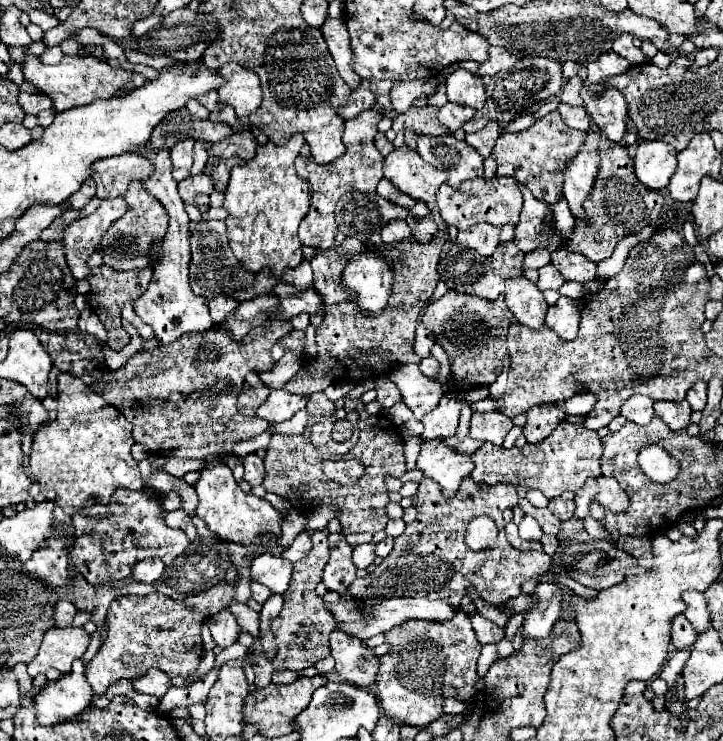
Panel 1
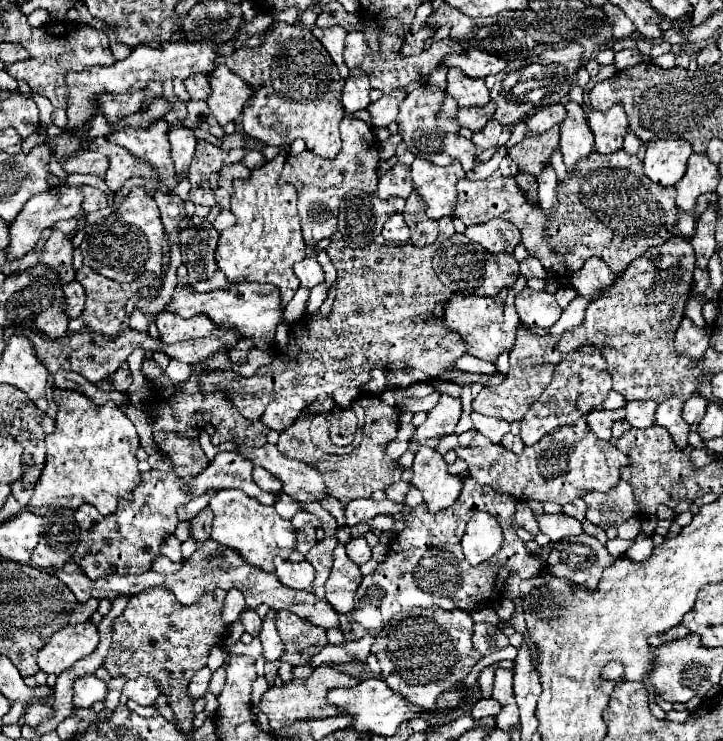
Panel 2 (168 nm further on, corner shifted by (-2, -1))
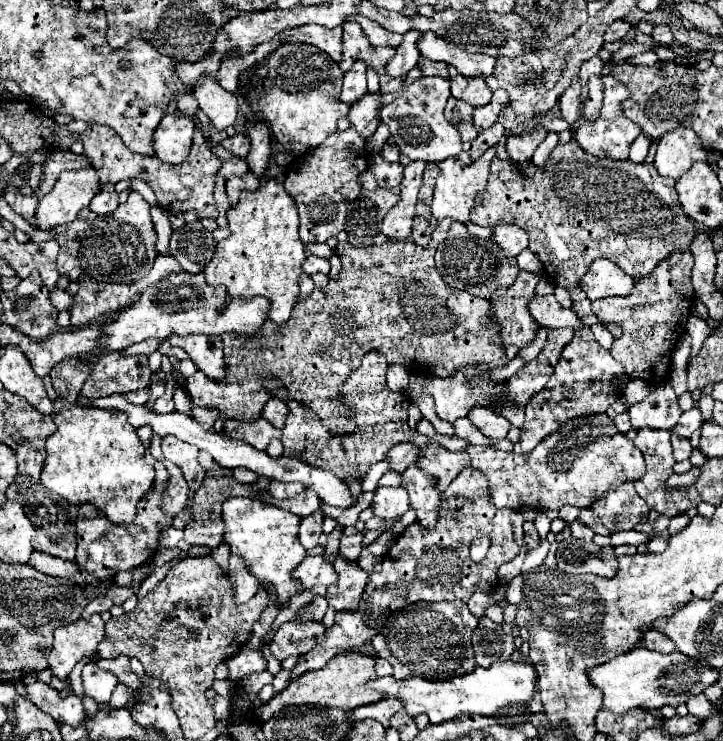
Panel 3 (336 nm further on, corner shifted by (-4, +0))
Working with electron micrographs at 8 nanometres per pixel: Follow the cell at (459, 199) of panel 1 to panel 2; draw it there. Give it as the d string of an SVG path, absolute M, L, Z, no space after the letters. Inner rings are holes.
M624 149L610 155L592 151L588 157L584 157L578 163L578 169L574 169L574 173L568 173L566 179L558 185L558 203L550 215L546 215L540 209L540 205L530 205L530 201L526 201L526 195L522 195L522 189L518 189L516 179L504 177L500 171L494 171L490 177L482 181L460 179L456 189L458 189L458 205L454 217L458 217L464 225L486 223L496 217L514 223L522 231L524 247L534 257L538 257L548 271L560 277L578 271L586 263L586 259L594 255L602 257L608 263L608 267L620 275L646 249L670 241L670 237L676 235L676 223L680 217L680 209L674 201L676 189L662 187L650 181L644 173L642 161L636 155L628 155Z

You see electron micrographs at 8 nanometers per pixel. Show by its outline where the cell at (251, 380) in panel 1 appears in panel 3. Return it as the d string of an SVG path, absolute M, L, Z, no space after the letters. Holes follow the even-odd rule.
M348 240L338 242L334 252L342 260L340 278L330 280L328 288L314 290L302 304L292 310L292 316L284 324L274 324L266 320L262 334L256 338L232 336L224 334L224 362L226 374L222 380L214 380L204 376L204 372L196 372L186 380L186 388L196 406L214 406L220 412L222 420L234 418L244 422L254 422L260 418L264 404L272 398L272 394L262 386L268 376L278 378L286 394L306 404L314 410L322 424L336 424L334 418L346 412L346 400L342 396L342 386L350 374L360 368L362 358L376 350L386 356L388 364L402 364L410 372L426 372L426 376L454 376L466 366L474 366L480 372L500 368L508 364L504 348L500 340L496 340L496 328L488 324L488 300L472 296L470 292L456 290L440 278L436 270L436 252L430 256L428 248L416 246L412 242L386 242L382 246L354 248Z

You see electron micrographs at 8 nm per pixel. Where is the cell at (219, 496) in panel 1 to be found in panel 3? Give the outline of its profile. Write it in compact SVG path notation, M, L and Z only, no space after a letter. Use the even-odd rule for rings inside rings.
M234 496L222 502L222 520L222 542L230 546L230 556L242 558L250 574L264 580L264 584L272 584L282 606L286 606L294 594L300 594L300 584L292 578L292 570L306 558L306 550L298 540L300 518L296 514L254 498Z

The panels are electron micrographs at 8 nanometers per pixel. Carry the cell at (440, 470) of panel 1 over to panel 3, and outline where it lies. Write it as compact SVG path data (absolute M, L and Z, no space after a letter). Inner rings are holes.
M412 464L402 474L402 486L408 488L410 508L416 510L418 522L432 528L438 522L438 512L442 506L442 494L438 492L438 480L426 474L420 466Z

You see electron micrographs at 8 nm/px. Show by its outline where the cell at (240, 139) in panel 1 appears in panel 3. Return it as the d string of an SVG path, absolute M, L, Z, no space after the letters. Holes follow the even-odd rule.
M90 124L86 132L80 136L84 144L84 156L90 160L90 164L98 170L100 184L116 184L118 180L128 178L140 178L144 180L156 194L162 208L170 210L196 210L198 218L216 218L218 210L212 198L212 186L216 180L216 174L222 166L222 162L206 148L204 136L196 130L194 132L194 144L188 154L188 160L184 164L166 164L156 156L142 156L136 152L130 152L120 136L116 136L112 130L104 128L102 124Z

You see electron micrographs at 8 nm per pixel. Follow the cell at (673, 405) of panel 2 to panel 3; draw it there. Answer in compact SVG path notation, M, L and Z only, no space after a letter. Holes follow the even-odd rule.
M672 434L672 448L674 448L674 458L676 460L684 460L684 458L690 458L690 452L692 452L692 446L690 446L690 440L686 438L678 438L676 434Z

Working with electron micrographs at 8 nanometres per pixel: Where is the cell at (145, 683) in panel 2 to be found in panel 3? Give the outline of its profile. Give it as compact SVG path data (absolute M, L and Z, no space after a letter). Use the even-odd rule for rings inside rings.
M118 684L116 688L114 688L114 692L112 692L112 698L110 698L110 708L120 708L122 704L126 704L128 700L130 700L130 696L132 696L132 690L128 688L128 686L124 686L124 684Z

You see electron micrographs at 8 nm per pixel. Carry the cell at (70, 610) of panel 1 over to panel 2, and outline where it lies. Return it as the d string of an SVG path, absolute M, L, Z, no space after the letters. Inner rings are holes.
M88 599L86 603L78 603L78 607L74 609L72 617L70 617L70 623L82 623L82 621L88 621L90 615L98 609L98 599Z

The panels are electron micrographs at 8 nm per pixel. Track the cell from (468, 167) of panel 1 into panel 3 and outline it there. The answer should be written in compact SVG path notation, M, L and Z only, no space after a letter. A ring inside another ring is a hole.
M420 78L410 84L402 96L394 102L386 104L380 110L380 118L388 118L388 128L394 142L410 160L424 162L440 162L450 156L458 156L462 152L462 138L458 130L444 118L444 106L450 98L450 82L446 78Z

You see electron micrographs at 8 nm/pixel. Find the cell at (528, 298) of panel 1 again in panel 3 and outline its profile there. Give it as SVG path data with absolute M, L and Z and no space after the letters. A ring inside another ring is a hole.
M554 294L548 296L532 296L528 304L530 316L540 324L548 328L562 328L562 326L572 326L574 330L582 328L584 324L578 320L578 316L572 310L566 310L558 304Z

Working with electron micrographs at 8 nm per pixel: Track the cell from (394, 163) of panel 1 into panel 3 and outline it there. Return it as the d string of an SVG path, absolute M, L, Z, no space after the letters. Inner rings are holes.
M492 146L488 152L484 152L476 162L472 162L470 166L462 164L462 160L458 158L448 158L444 162L438 162L440 168L440 176L436 178L436 186L434 186L434 198L432 198L432 216L442 220L446 216L450 216L452 220L458 222L466 222L470 208L474 204L474 194L482 192L486 182L488 182L488 168L490 168L490 160L496 156L496 146Z

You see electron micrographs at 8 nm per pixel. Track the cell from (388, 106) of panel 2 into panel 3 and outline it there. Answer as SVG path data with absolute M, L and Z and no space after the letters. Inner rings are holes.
M366 94L360 102L352 104L348 118L358 128L362 136L372 136L380 124L380 108L382 108L382 94Z

